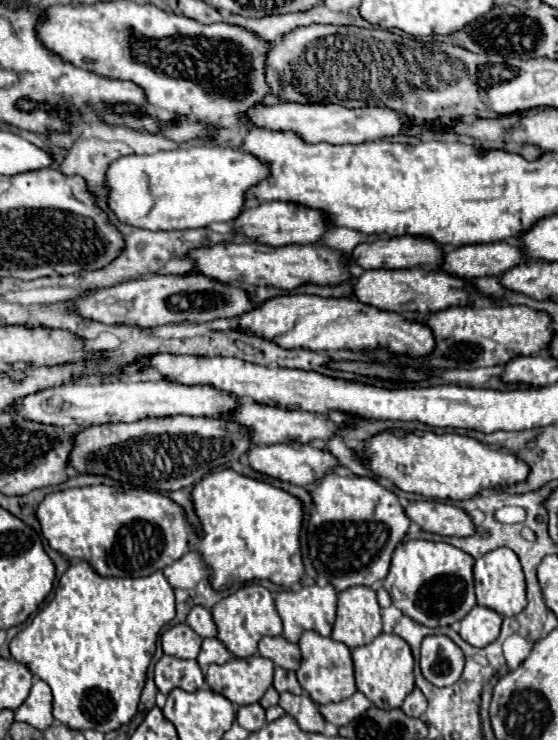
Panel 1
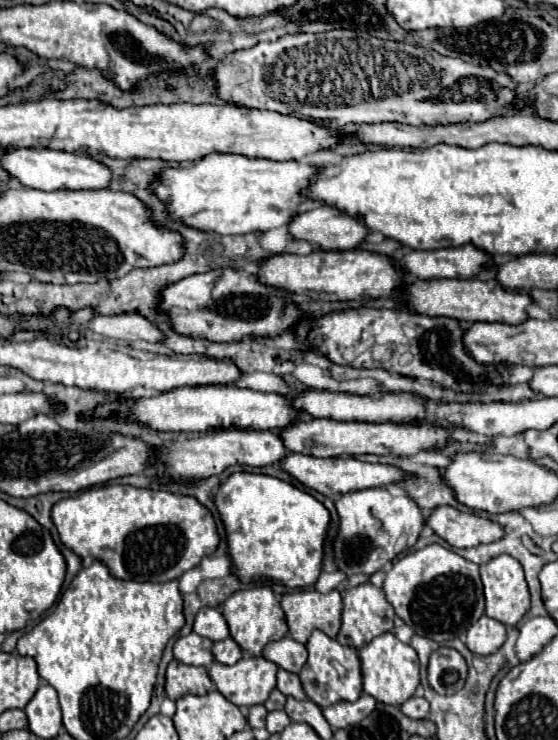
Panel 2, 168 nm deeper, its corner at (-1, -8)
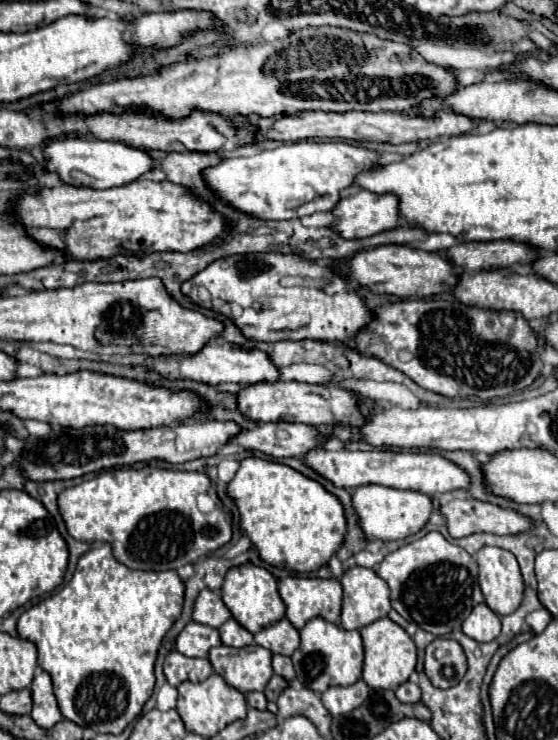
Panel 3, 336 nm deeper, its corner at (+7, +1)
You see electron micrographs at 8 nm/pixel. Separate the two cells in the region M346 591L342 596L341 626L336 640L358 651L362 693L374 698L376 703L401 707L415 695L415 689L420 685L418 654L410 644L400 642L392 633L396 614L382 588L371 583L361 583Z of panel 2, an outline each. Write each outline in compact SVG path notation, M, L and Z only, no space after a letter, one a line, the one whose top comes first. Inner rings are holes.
M361 583L346 591L347 593L342 596L341 626L336 640L339 644L356 648L358 651L377 636L392 631L396 614L393 606L387 602L382 588L377 588L371 583Z
M389 631L381 636L377 636L358 650L362 674L362 693L375 699L376 703L388 704L401 707L404 702L415 695L415 689L420 685L420 664L417 652L410 644L400 642L396 636Z

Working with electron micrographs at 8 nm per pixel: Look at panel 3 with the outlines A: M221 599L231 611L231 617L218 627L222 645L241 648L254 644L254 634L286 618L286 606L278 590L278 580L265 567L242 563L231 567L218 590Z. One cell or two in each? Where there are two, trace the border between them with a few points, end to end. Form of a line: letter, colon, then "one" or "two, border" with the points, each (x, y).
A: two, border (231, 616), (242, 626), (253, 634)

